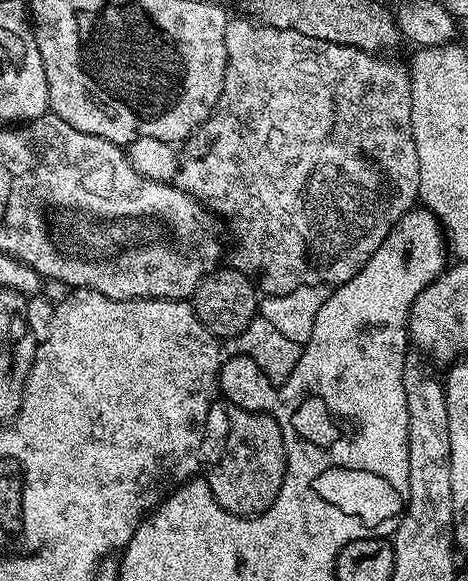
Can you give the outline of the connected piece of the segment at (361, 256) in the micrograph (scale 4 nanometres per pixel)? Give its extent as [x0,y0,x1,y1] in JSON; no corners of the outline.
[176,17,420,295]

